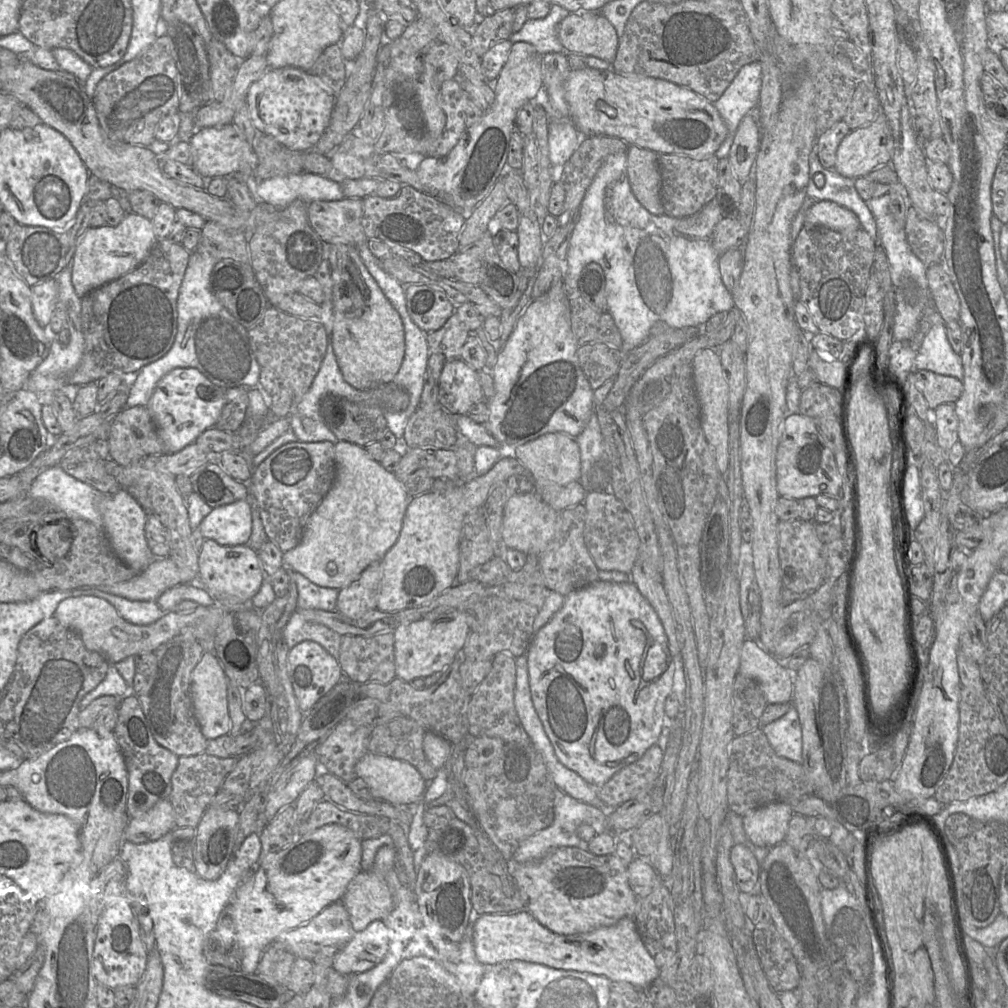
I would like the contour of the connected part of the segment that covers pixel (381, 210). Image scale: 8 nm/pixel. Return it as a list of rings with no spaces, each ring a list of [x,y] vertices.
[[[402,185],[394,198],[383,198],[375,194],[363,198],[362,226],[368,239],[378,238],[387,243],[409,249],[420,255],[423,261],[432,262],[451,259],[459,251],[459,238],[465,217],[456,209],[436,196]]]

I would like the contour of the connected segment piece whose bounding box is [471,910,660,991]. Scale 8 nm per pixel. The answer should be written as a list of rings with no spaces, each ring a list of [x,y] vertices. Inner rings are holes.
[[[527,910],[484,914],[475,918],[471,940],[477,960],[485,966],[523,961],[603,976],[612,984],[629,984],[640,991],[647,990],[660,974],[637,932],[633,917],[625,917],[611,926],[563,936],[542,926]]]

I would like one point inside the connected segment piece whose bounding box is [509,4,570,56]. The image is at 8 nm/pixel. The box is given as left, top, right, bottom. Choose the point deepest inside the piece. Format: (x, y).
(542, 34)

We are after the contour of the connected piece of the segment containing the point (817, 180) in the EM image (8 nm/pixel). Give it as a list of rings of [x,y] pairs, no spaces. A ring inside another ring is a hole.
[[[815,143],[809,155],[809,180],[806,187],[806,196],[813,199],[815,202],[824,200],[831,201],[854,212],[859,219],[861,227],[877,245],[878,236],[875,219],[866,205],[866,202],[859,196],[854,185],[854,180],[853,178],[844,177],[834,170],[827,170],[824,168],[819,162]]]

